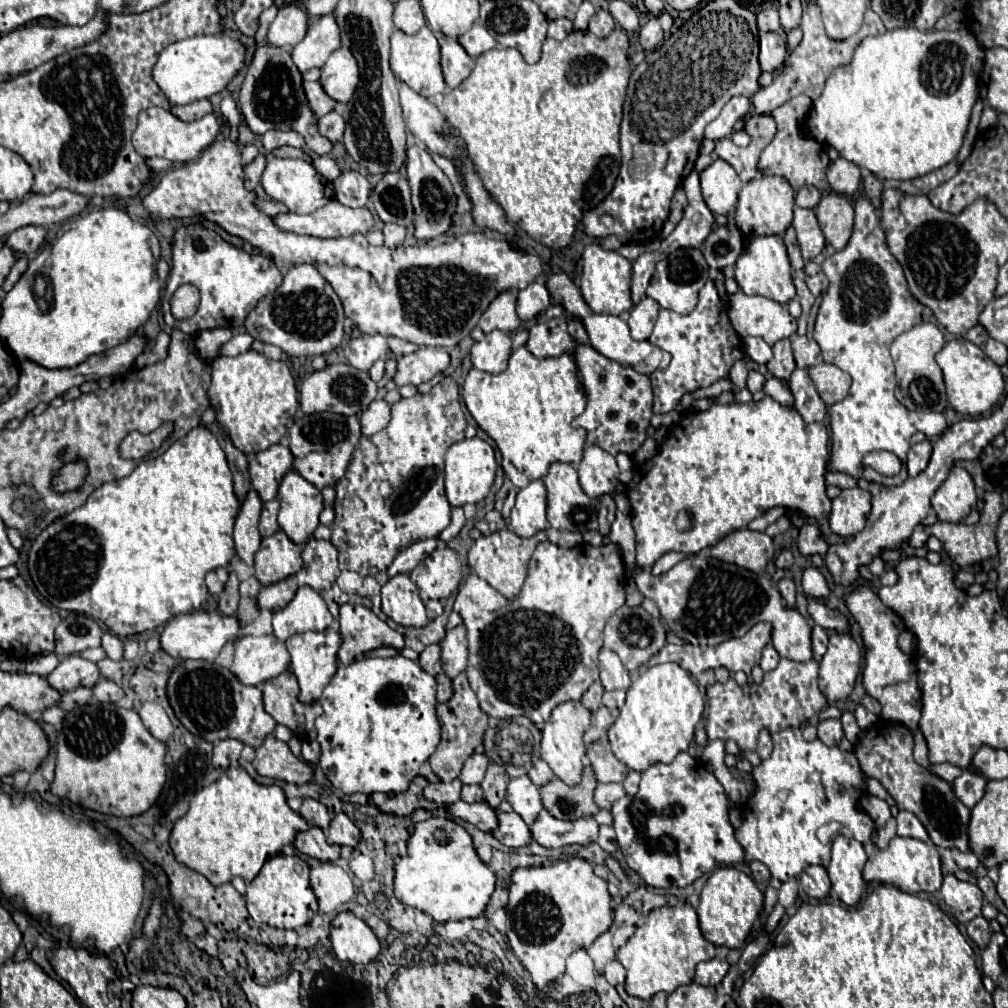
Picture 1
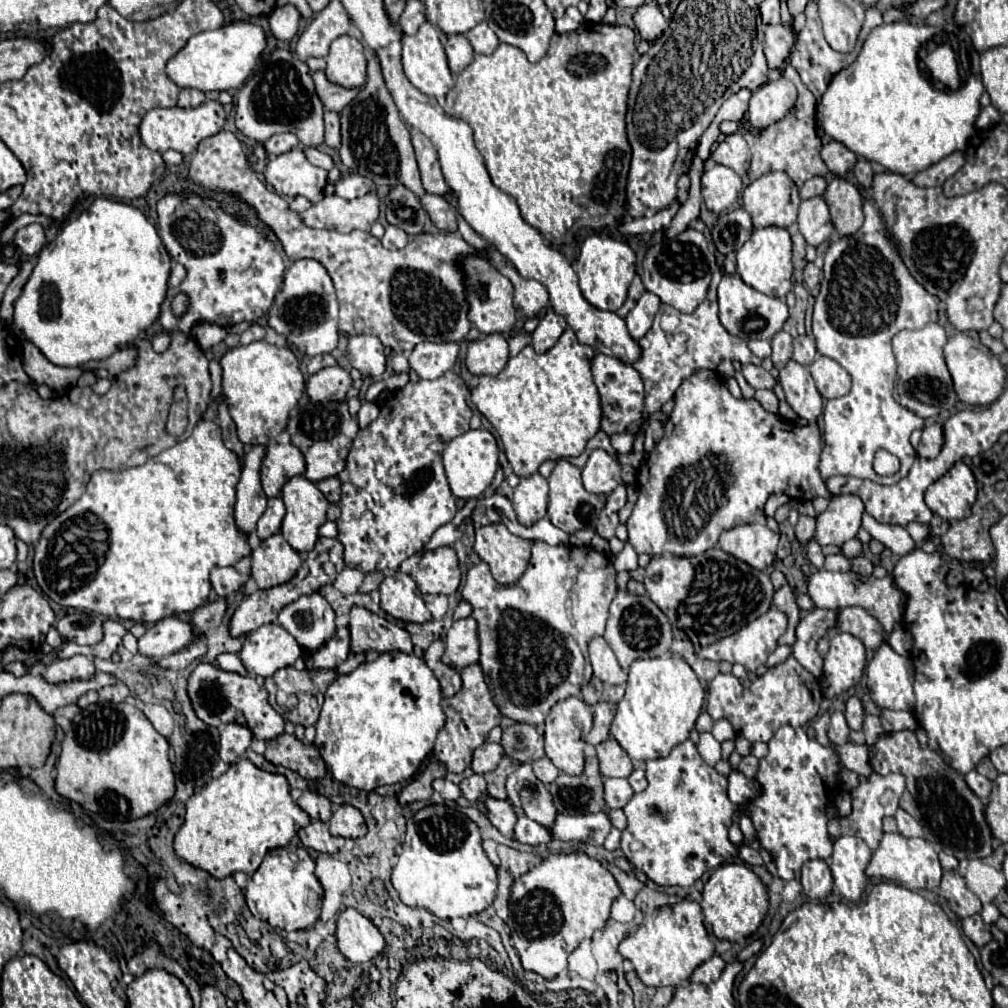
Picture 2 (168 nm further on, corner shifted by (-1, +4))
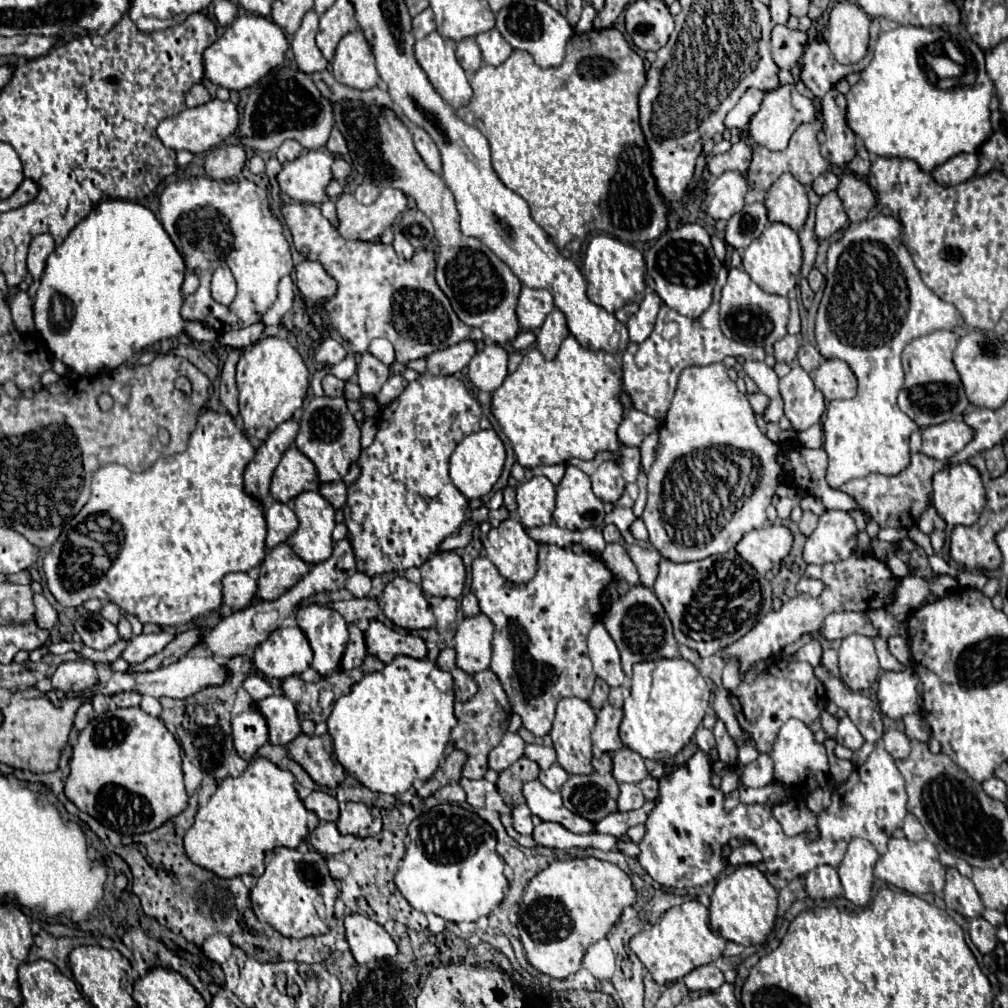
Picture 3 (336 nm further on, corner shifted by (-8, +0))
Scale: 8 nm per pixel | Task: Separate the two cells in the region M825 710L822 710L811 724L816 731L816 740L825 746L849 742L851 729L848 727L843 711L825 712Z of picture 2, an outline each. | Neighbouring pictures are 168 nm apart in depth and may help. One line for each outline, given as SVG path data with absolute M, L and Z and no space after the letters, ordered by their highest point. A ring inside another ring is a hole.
M826 709L822 710L822 712L815 717L815 719L812 721L812 726L814 728L814 731L816 731L815 737L820 744L823 744L825 746L831 745L831 742L829 742L829 739L827 737L827 727L830 725L831 721L831 712L828 710L825 712Z
M832 710L830 725L827 727L827 737L831 745L842 745L849 742L850 731L843 711Z

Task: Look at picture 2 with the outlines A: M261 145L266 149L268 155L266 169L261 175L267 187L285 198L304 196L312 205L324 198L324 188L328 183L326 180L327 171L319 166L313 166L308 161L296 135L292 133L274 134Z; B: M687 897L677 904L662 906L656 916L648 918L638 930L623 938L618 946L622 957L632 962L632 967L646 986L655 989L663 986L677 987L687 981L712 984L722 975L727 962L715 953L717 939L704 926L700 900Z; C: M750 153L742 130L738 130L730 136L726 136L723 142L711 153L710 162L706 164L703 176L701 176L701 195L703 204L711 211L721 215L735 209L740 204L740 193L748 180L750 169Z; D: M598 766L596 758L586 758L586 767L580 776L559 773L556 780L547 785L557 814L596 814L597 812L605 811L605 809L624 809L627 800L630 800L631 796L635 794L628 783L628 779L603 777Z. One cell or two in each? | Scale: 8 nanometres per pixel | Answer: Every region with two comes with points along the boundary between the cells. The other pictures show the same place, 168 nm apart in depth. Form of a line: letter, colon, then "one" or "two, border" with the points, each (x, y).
A: two, border (300, 148), (293, 147), (283, 153), (268, 156)
B: two, border (715, 953), (689, 976), (689, 980)
C: two, border (710, 162), (727, 165), (744, 181)
D: two, border (603, 777), (602, 795), (607, 808)

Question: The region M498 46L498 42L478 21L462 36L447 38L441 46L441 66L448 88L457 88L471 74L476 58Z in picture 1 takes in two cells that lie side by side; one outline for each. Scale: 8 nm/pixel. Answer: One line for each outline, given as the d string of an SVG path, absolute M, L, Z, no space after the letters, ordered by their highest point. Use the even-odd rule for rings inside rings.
M478 21L465 34L458 37L458 41L473 59L499 46L489 31L481 26Z
M447 38L441 46L441 66L448 88L457 88L471 74L476 59L467 54L458 38Z

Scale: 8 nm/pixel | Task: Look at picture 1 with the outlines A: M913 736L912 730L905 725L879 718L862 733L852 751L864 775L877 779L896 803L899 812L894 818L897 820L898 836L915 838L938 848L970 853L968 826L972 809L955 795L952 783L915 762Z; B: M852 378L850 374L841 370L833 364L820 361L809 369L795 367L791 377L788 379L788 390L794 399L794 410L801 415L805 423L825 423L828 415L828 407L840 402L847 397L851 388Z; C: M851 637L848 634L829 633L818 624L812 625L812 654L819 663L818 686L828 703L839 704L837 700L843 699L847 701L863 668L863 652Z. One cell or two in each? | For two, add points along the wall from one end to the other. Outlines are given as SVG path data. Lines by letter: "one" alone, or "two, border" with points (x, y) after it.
A: two, border (899, 811), (901, 809), (910, 811), (920, 821), (932, 844)
B: two, border (808, 369), (807, 372), (812, 384), (818, 396), (827, 407)
C: two, border (830, 633), (826, 649), (819, 663)

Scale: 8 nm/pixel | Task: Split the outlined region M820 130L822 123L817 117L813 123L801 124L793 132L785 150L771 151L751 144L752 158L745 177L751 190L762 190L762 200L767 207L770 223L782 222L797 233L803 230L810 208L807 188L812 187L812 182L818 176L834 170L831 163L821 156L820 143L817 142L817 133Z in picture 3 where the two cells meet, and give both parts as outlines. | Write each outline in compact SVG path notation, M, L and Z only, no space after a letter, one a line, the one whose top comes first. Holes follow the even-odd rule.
M817 117L813 123L801 124L791 135L787 148L780 151L771 151L765 147L751 144L752 158L745 175L748 187L753 190L762 190L765 195L771 185L775 183L782 174L791 173L796 180L807 188L812 187L812 182L821 176L834 170L830 162L827 162L820 152L820 143L817 142L817 133L822 130L822 123Z
M785 173L763 196L770 223L782 222L800 233L809 214L808 189L791 173Z

